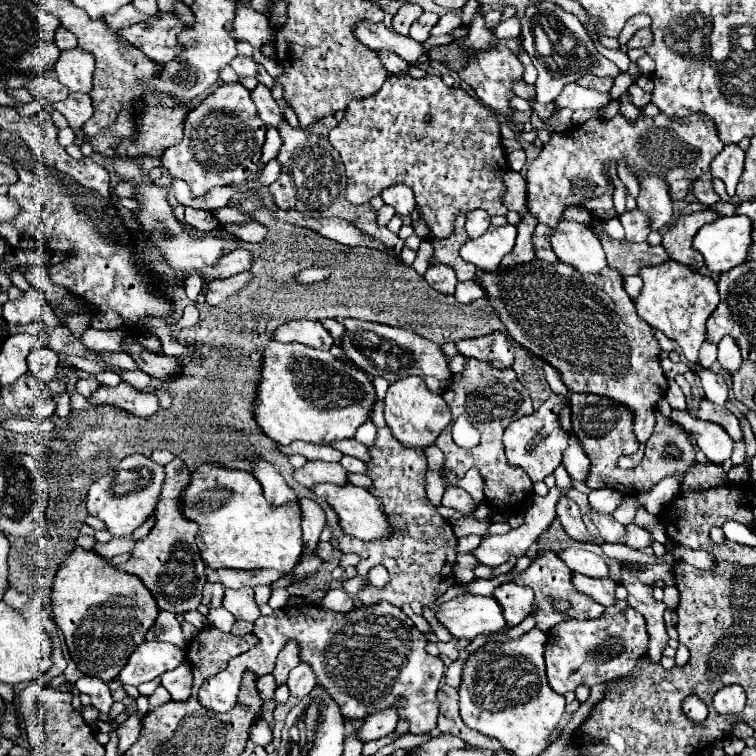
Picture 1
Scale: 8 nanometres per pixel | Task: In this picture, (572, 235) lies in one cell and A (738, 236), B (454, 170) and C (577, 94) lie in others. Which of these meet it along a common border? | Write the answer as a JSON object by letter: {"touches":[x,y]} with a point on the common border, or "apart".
{"A":"apart","B":"apart","C":"apart"}

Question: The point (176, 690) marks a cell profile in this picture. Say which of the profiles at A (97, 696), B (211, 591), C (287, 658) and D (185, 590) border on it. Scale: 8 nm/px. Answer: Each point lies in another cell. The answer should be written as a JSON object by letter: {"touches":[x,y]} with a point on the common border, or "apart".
{"A":"apart","B":"apart","C":"apart","D":"apart"}

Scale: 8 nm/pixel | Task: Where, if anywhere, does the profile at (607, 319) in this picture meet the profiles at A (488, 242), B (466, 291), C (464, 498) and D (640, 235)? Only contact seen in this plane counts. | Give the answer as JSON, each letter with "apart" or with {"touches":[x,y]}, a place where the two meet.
{"A":{"touches":[488,271]},"B":{"touches":[480,286]},"C":"apart","D":"apart"}

